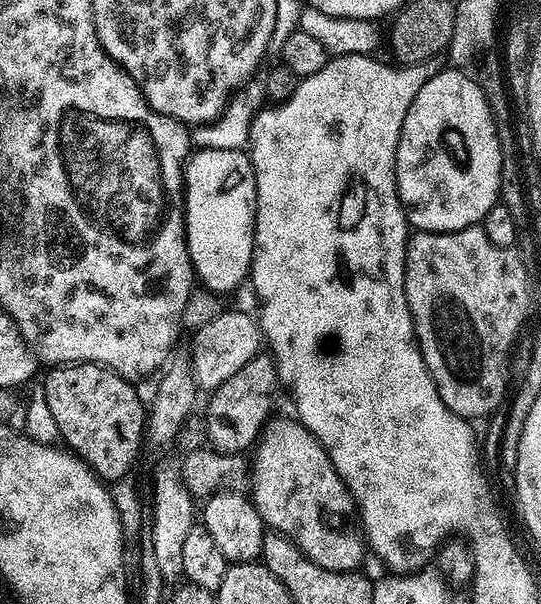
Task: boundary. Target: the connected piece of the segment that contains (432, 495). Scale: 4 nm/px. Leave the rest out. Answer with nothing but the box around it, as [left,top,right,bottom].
[250,54,523,575]

